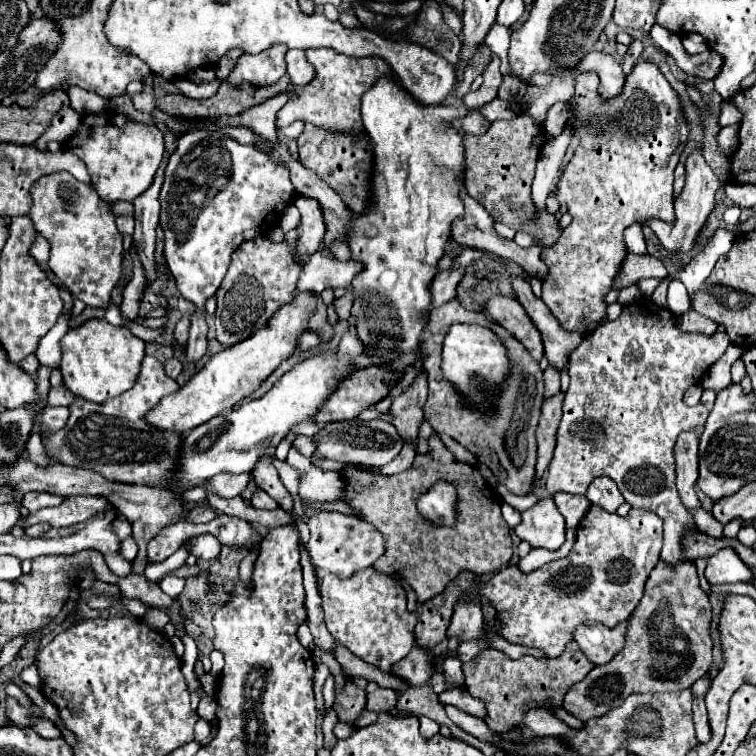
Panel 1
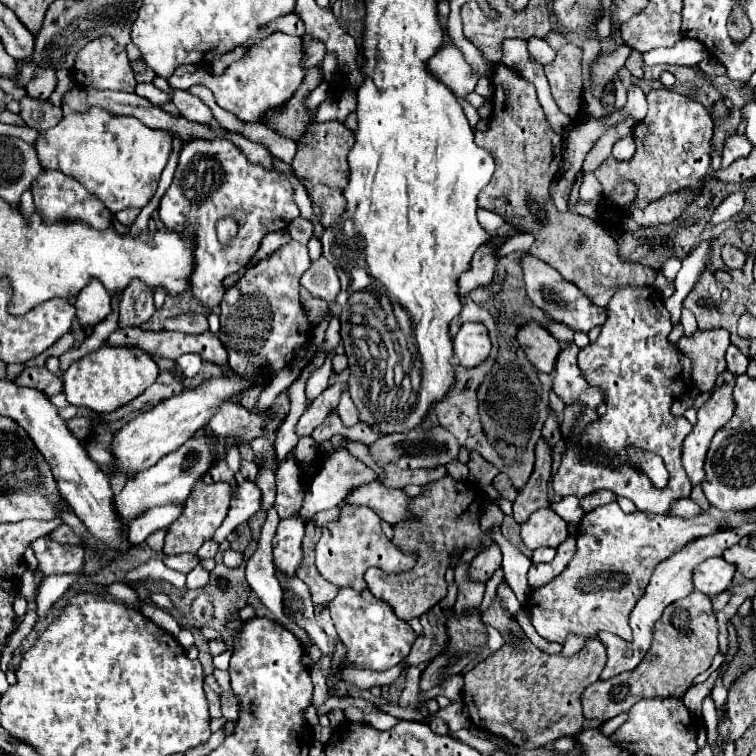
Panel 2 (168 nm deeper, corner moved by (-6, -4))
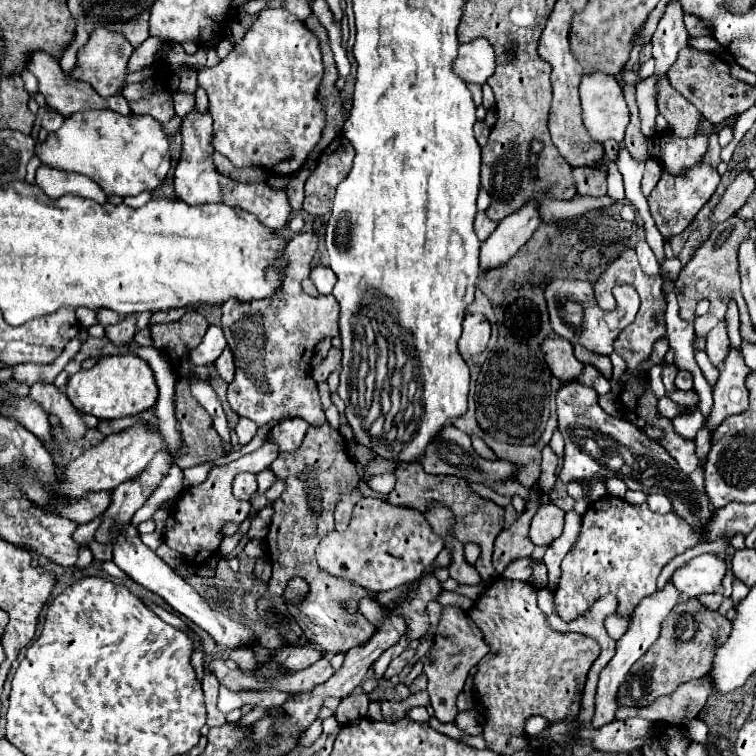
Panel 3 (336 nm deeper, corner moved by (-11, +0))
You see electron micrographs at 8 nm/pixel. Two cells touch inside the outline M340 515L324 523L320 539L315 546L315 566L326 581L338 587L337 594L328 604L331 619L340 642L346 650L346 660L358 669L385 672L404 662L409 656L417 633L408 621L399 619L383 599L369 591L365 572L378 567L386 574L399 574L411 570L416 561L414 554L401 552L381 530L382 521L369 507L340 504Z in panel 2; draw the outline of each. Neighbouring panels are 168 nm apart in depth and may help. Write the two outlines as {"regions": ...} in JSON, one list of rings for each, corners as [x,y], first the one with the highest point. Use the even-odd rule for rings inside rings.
{"regions":[[[[340,504],[339,508],[339,517],[322,525],[320,539],[315,546],[316,570],[319,570],[326,581],[338,588],[364,591],[368,588],[364,579],[365,572],[371,567],[378,567],[386,574],[411,570],[416,556],[401,552],[394,542],[387,539],[380,527],[382,520],[375,511],[369,507],[350,504]]],[[[338,588],[334,599],[328,604],[331,619],[340,642],[346,650],[346,660],[358,669],[385,672],[404,662],[409,656],[417,633],[408,621],[399,619],[383,599],[376,598],[368,588],[355,591],[351,588]]]]}

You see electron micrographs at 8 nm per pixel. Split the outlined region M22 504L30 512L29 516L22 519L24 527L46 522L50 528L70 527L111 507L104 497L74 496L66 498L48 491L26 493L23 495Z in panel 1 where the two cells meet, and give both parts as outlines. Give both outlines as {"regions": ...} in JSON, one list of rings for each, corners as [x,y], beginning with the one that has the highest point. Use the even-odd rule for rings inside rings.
{"regions":[[[[32,491],[23,495],[22,504],[30,513],[44,507],[58,506],[66,497],[48,491]]],[[[74,496],[68,497],[58,506],[44,507],[29,513],[29,516],[22,519],[24,527],[36,525],[39,522],[46,522],[50,528],[70,527],[79,522],[90,519],[90,516],[97,515],[110,508],[108,500],[97,496]]]]}

